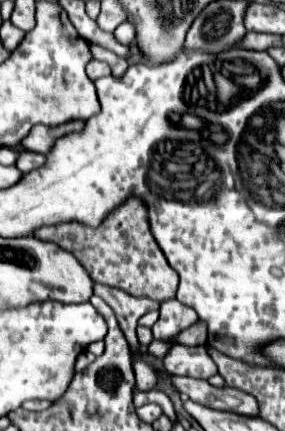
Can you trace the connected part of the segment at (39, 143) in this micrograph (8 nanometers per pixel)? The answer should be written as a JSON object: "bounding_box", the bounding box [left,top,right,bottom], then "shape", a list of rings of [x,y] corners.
{"bounding_box":[22,120,86,154],"shape":[[[76,120],[76,122],[68,122],[64,126],[58,126],[58,128],[46,128],[46,126],[34,126],[28,134],[28,138],[24,138],[22,146],[30,152],[38,152],[38,154],[48,154],[54,146],[54,142],[66,134],[72,134],[72,132],[82,132],[86,126],[86,122],[82,120]]]}

